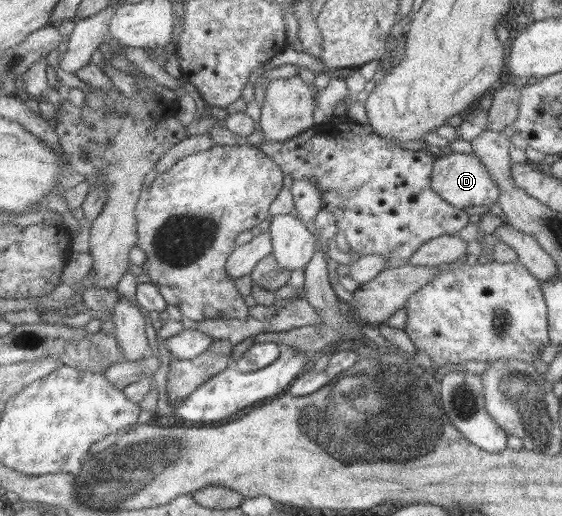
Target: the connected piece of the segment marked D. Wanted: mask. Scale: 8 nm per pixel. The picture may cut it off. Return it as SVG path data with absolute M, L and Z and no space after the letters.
M467 154L436 157L430 173L430 188L444 202L462 210L466 206L490 207L497 202L499 197L498 185L488 174L485 164L482 164L474 155Z

